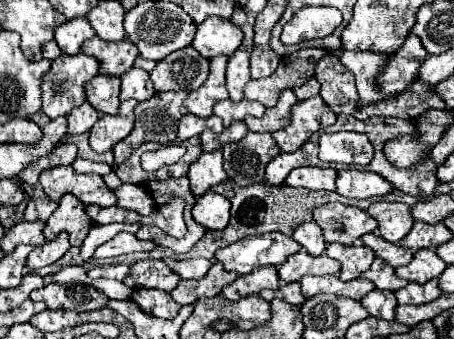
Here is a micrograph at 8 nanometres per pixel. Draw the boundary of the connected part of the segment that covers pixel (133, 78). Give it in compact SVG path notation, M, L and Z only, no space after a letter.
M129 68L121 76L121 100L135 98L135 100L143 102L143 100L149 100L153 94L155 94L155 88L145 70Z

